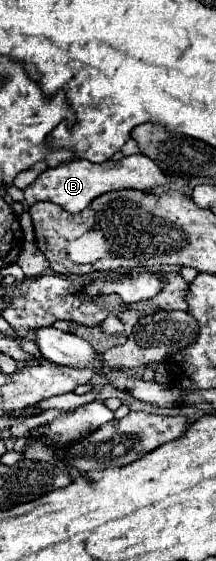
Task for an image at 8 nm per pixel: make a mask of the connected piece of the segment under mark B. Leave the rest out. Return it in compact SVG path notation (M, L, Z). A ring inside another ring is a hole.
M130 155L120 161L104 161L104 163L90 163L84 159L70 161L66 165L60 165L56 169L46 169L28 189L24 189L26 203L34 205L38 201L50 201L60 207L64 207L70 213L80 213L90 205L92 199L120 189L138 189L138 191L150 191L152 187L168 185L168 177L160 171L160 167L146 155Z

